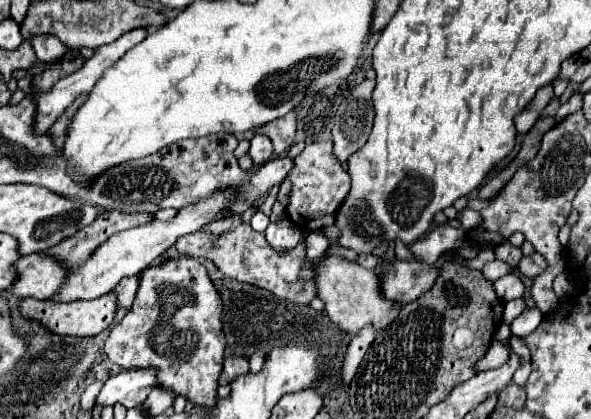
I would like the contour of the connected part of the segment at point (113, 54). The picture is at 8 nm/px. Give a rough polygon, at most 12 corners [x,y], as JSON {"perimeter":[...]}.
{"perimeter":[[135,28],[95,50],[95,56],[51,92],[37,94],[39,134],[47,132],[77,96],[89,94],[103,72],[147,36]]}

